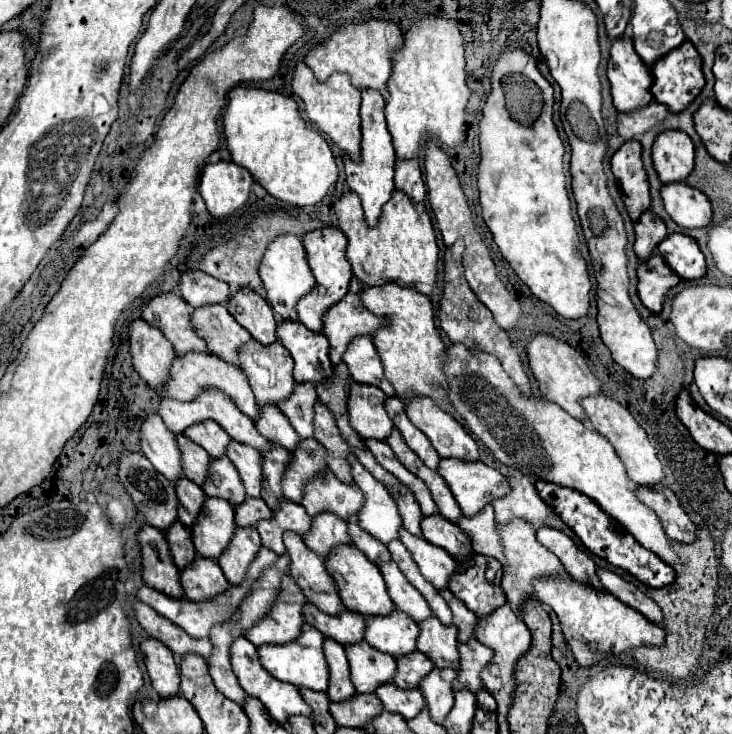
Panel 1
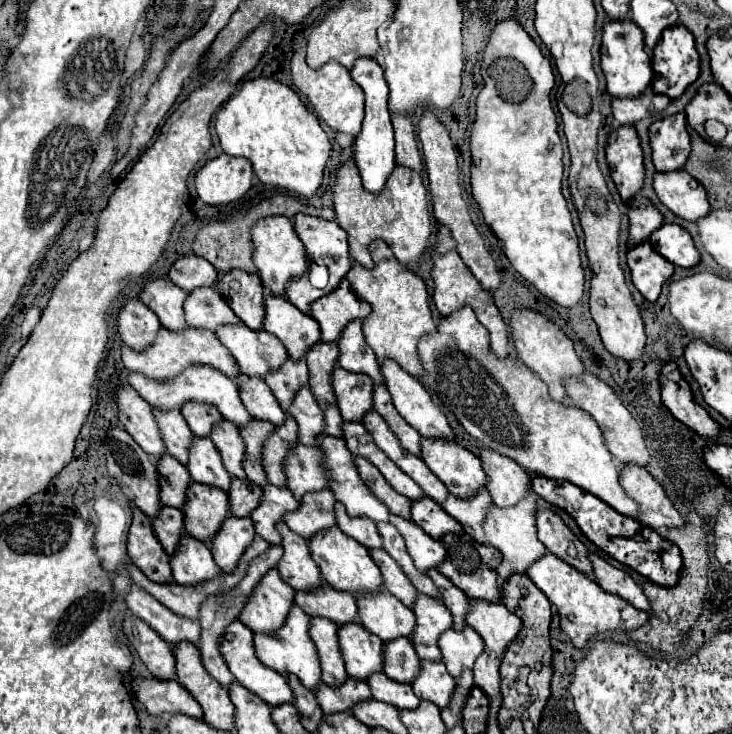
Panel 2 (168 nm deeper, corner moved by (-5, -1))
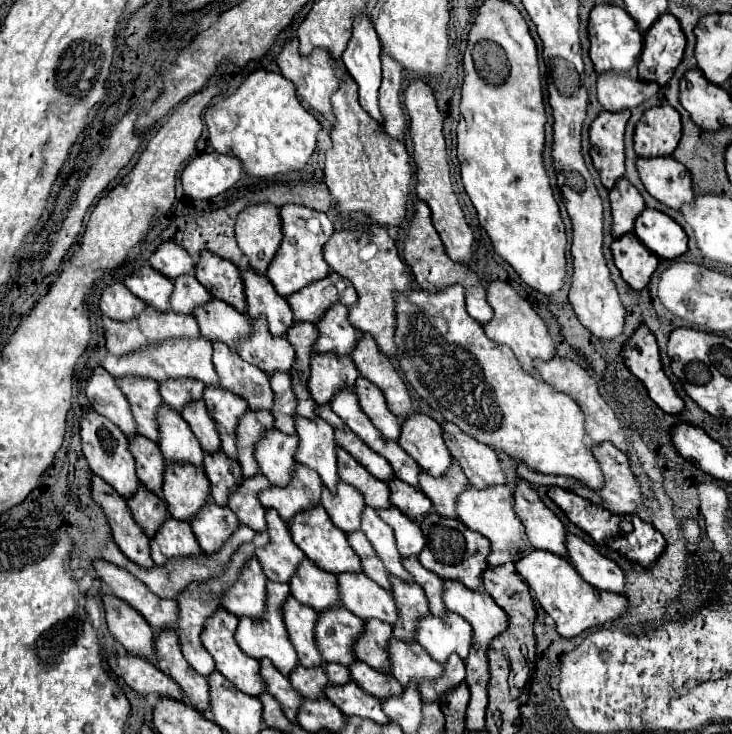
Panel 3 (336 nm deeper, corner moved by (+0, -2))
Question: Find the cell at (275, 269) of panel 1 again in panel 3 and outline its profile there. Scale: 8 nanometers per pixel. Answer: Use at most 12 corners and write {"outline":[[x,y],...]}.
{"outline":[[247,205],[235,237],[263,275],[281,243],[279,209]]}

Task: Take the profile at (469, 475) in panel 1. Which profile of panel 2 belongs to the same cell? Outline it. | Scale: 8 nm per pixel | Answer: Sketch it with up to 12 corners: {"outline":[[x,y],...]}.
{"outline":[[422,440],[426,466],[456,498],[486,488],[478,456],[460,444]]}

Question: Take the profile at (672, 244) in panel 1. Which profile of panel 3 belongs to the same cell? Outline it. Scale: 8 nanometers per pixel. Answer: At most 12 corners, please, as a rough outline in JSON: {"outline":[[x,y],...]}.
{"outline":[[645,207],[633,231],[657,257],[687,251],[681,225]]}

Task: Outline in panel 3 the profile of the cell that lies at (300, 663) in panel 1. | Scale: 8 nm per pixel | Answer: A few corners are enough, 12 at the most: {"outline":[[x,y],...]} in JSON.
{"outline":[[267,581],[263,617],[241,617],[237,645],[271,659],[283,675],[297,667],[281,605],[287,583]]}

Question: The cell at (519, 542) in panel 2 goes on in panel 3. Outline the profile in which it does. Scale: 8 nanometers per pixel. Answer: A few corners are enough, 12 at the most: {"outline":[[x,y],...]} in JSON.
{"outline":[[507,485],[469,487],[457,515],[491,543],[489,565],[525,553]]}

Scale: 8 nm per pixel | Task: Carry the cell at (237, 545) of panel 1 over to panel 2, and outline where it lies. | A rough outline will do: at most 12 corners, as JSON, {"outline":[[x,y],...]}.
{"outline":[[228,516],[210,544],[216,564],[234,572],[256,536],[250,518]]}

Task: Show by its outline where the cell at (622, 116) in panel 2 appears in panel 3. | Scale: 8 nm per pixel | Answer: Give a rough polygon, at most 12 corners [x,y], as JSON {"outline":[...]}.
{"outline":[[599,73],[605,111],[633,109],[659,91],[627,73]]}

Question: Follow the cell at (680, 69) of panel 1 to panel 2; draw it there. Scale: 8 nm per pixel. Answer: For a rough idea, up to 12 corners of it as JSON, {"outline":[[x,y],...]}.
{"outline":[[676,26],[652,56],[652,90],[676,100],[700,76],[694,36]]}

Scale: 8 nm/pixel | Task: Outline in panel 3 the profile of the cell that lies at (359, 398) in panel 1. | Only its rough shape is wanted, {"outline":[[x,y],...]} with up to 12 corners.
{"outline":[[311,353],[309,395],[317,405],[353,389],[349,357]]}

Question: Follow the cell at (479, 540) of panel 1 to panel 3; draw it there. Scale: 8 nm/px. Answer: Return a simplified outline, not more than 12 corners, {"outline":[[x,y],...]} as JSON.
{"outline":[[459,463],[433,477],[421,469],[419,487],[435,513],[457,517],[455,497],[469,487]]}

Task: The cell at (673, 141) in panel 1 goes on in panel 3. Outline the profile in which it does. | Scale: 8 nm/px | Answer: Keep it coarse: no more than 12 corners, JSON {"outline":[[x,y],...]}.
{"outline":[[671,105],[643,111],[635,125],[639,157],[671,155],[681,117]]}

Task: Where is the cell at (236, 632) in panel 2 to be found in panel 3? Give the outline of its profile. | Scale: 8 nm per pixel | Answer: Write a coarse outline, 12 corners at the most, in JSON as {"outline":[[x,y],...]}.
{"outline":[[219,607],[207,617],[201,643],[243,693],[265,685],[259,661],[245,655],[235,629],[239,619]]}

